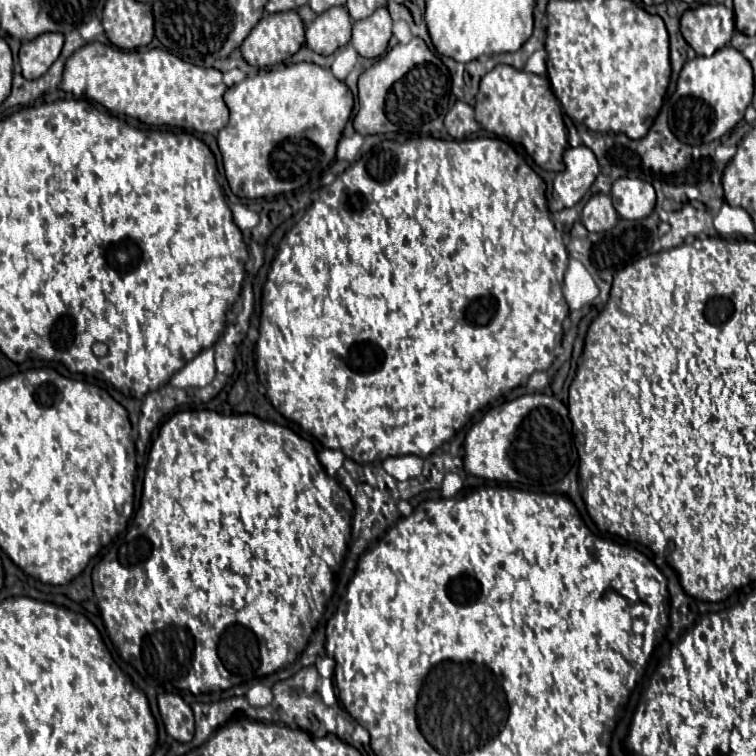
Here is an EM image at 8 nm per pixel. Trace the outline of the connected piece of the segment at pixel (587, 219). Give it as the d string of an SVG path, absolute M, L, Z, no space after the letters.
M592 195L590 201L584 205L582 223L588 231L610 231L618 223L618 213L612 207L608 195Z

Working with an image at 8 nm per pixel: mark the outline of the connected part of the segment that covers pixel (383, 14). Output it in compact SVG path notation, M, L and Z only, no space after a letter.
M380 7L370 17L354 23L350 43L362 57L376 59L386 53L390 37L392 37L390 13L386 7Z

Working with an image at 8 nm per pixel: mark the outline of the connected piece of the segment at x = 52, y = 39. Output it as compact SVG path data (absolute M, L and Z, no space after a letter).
M44 33L32 41L22 43L20 47L20 67L26 79L38 79L44 75L50 65L58 59L64 45L62 33Z

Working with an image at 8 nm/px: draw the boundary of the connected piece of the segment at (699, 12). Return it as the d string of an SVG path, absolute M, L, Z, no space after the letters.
M704 3L684 11L680 31L686 43L704 57L730 43L734 33L734 13L718 3Z

